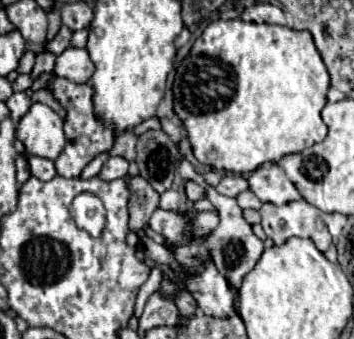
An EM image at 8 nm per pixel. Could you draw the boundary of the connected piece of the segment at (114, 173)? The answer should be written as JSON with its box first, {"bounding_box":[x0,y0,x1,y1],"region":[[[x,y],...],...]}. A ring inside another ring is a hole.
{"bounding_box":[97,157,129,181],"region":[[[109,157],[105,161],[105,165],[101,167],[101,171],[97,173],[97,177],[103,179],[103,181],[121,179],[121,177],[127,175],[127,169],[129,169],[129,163],[123,157]]]}

